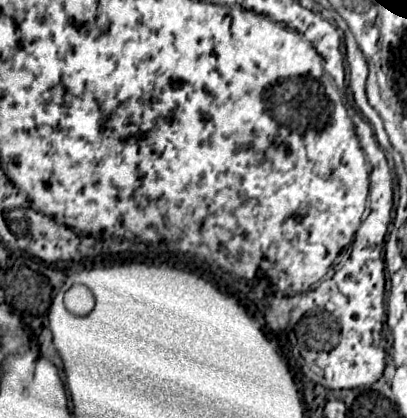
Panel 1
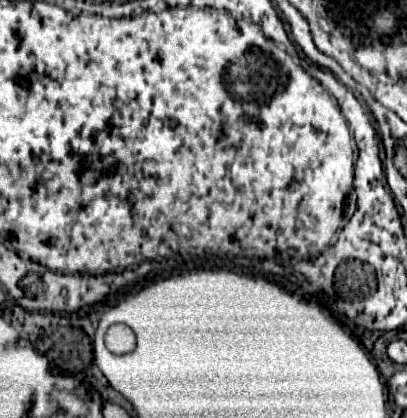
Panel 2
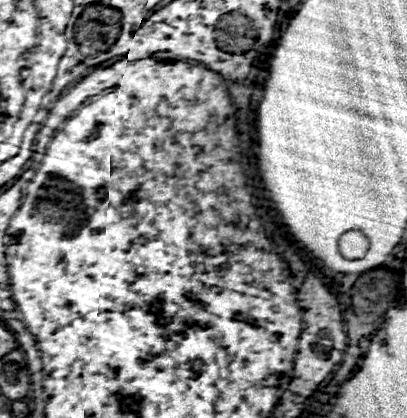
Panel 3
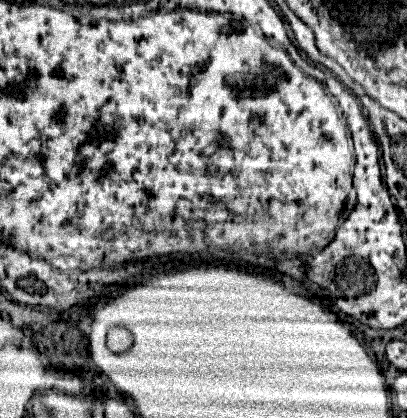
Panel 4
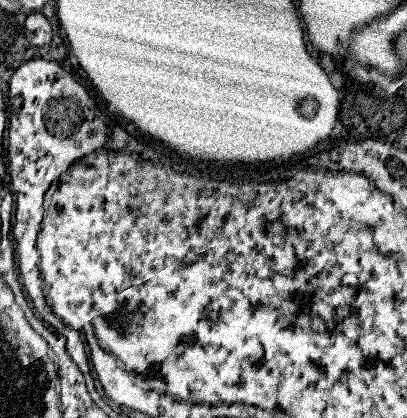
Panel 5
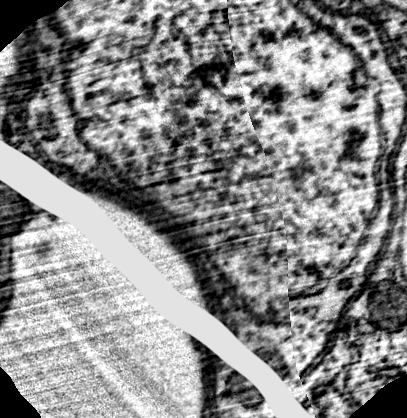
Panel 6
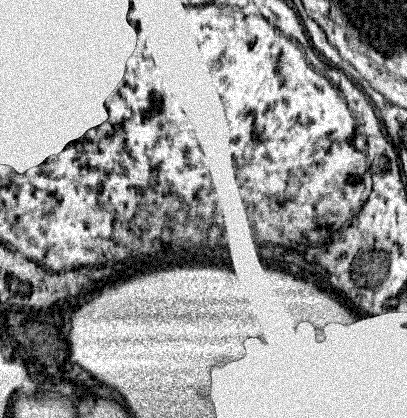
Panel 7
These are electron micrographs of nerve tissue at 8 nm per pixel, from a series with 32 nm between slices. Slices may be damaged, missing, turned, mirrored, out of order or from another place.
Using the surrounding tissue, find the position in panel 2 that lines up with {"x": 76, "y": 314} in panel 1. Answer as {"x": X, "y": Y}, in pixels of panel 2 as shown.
{"x": 122, "y": 353}

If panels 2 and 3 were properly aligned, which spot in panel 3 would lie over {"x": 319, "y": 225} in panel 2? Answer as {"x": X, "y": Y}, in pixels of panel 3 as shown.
{"x": 192, "y": 81}

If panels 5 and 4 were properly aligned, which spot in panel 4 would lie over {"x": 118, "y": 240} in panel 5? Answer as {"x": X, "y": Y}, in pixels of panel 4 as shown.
{"x": 273, "y": 168}

